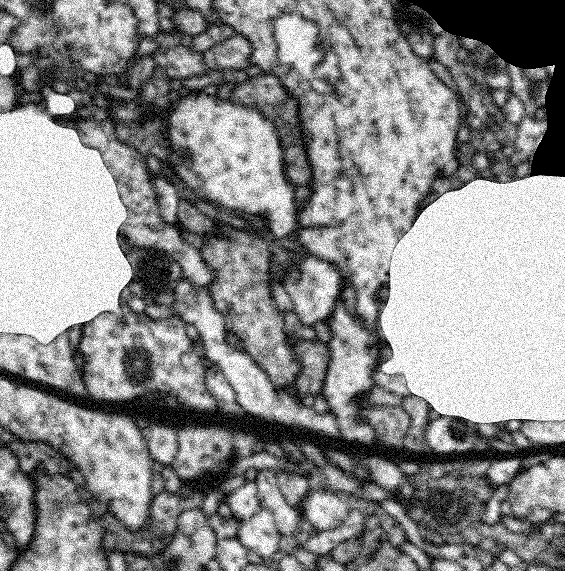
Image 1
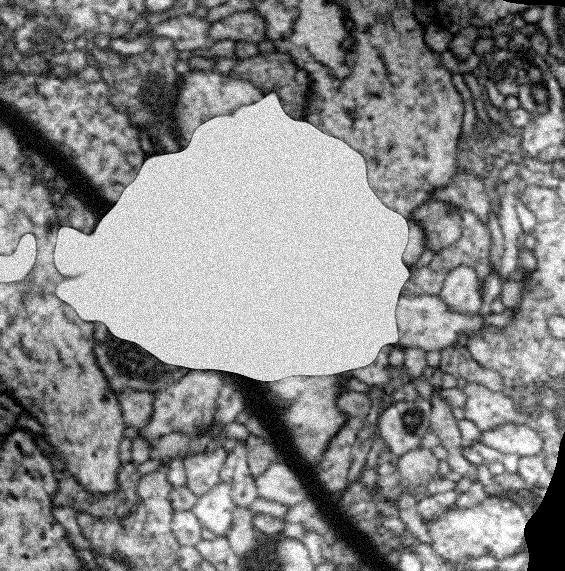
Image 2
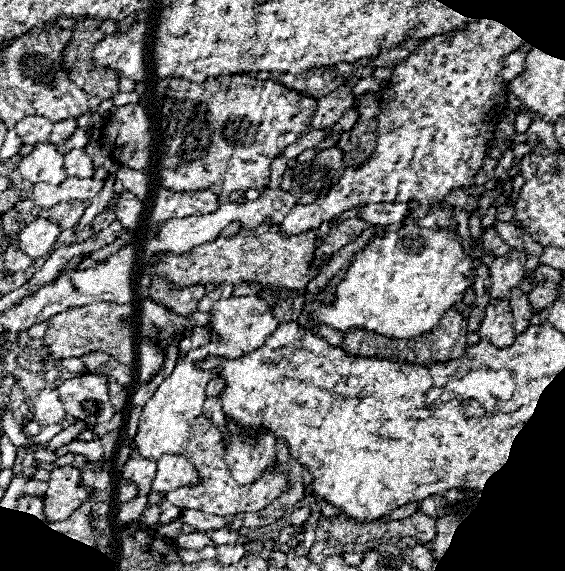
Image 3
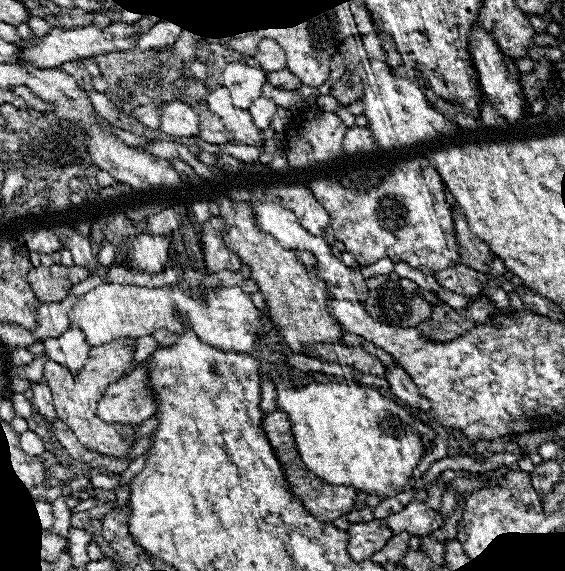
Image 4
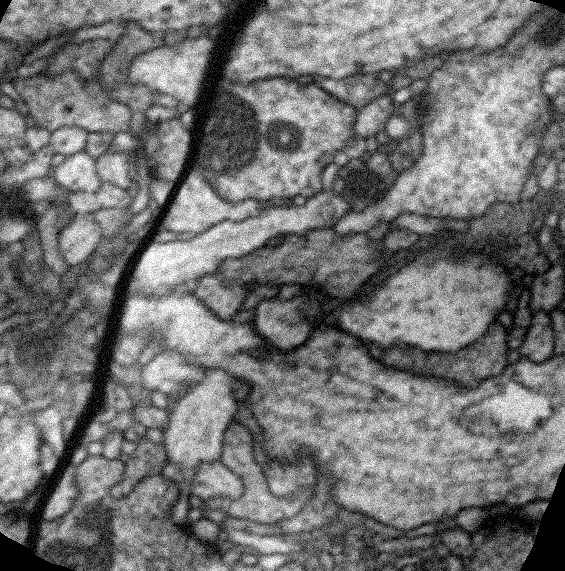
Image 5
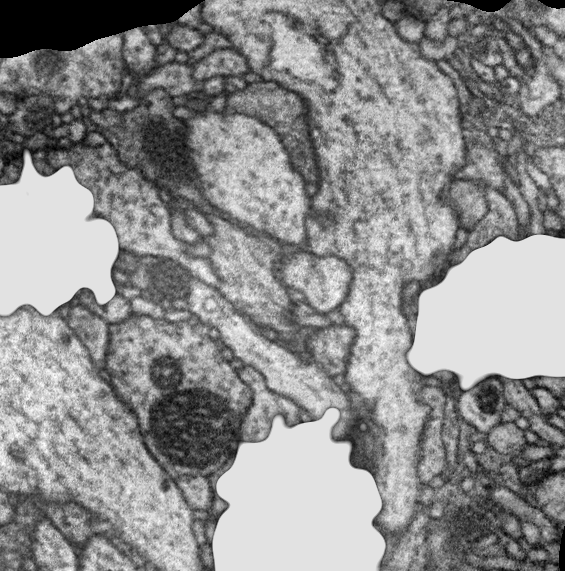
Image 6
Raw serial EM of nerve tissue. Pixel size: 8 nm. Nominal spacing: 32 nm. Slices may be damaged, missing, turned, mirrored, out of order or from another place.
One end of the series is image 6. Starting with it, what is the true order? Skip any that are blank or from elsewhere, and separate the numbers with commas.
6, 2, 5, 1, 3, 4

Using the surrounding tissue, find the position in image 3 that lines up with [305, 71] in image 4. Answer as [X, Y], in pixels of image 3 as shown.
[68, 108]

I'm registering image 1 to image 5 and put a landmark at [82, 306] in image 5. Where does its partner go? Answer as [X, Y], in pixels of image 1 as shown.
[380, 484]

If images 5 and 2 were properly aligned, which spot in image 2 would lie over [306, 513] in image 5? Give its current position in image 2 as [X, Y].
[469, 202]

